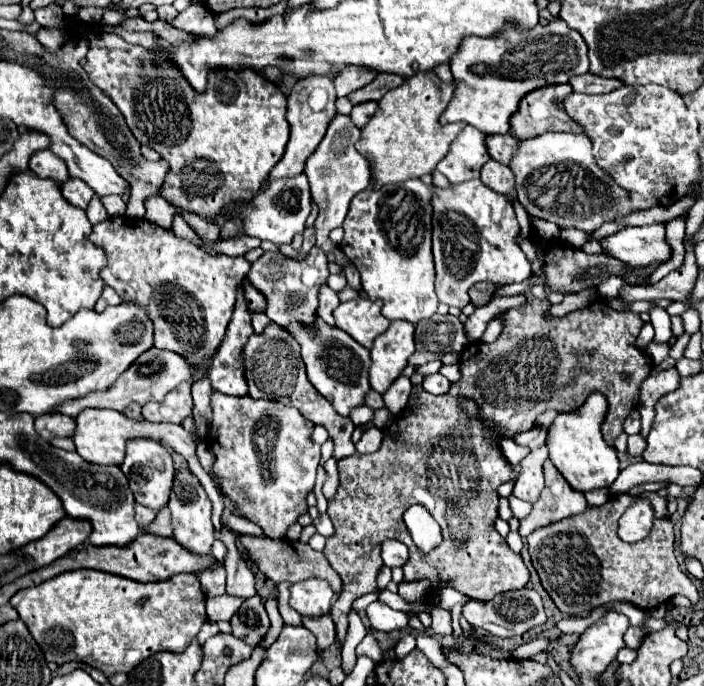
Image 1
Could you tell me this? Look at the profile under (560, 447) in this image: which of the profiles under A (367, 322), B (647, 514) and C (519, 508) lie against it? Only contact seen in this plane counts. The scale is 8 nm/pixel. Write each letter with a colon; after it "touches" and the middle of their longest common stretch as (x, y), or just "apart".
A: apart
B: apart
C: apart

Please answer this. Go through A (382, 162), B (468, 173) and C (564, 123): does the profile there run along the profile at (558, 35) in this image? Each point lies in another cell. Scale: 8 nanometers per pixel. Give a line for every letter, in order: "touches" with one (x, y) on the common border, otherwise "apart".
A: touches (447, 106)
B: touches (477, 129)
C: touches (526, 95)

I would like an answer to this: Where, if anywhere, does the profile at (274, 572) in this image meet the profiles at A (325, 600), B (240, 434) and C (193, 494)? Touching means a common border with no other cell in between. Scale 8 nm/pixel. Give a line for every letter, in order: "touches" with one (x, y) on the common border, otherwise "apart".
A: touches (317, 578)
B: touches (274, 538)
C: apart

